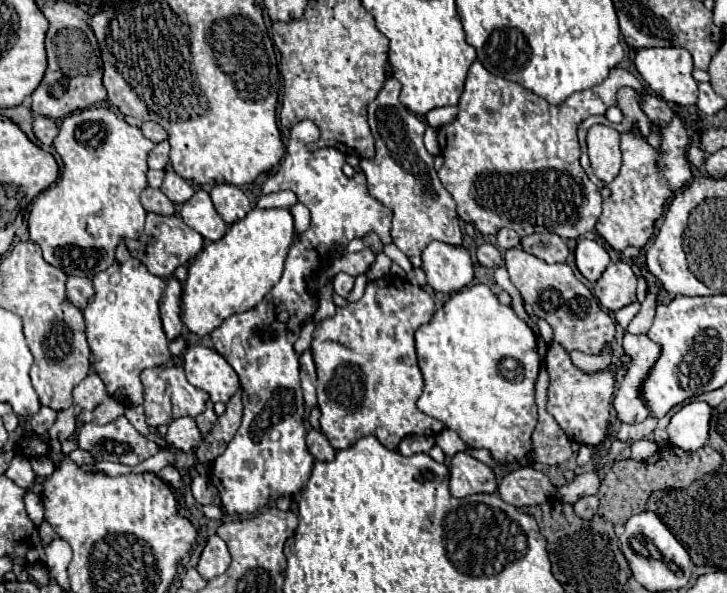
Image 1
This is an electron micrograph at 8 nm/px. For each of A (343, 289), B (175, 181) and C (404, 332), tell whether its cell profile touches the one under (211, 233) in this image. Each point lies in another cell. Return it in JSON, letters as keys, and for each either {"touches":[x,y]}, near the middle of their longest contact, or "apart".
{"A":"apart","B":{"touches":[188,199]},"C":"apart"}

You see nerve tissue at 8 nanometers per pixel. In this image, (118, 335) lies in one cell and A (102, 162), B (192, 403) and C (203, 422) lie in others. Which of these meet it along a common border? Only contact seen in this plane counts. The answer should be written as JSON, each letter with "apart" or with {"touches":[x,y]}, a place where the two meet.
{"A":{"touches":[112,263]},"B":{"touches":[142,383]},"C":"apart"}

